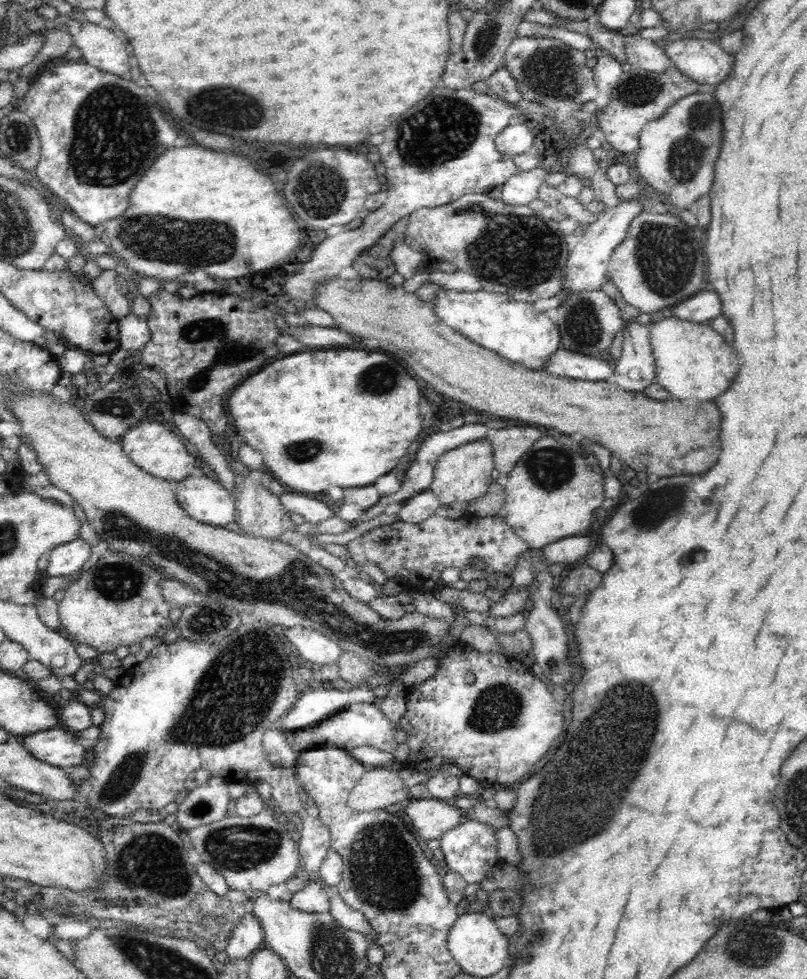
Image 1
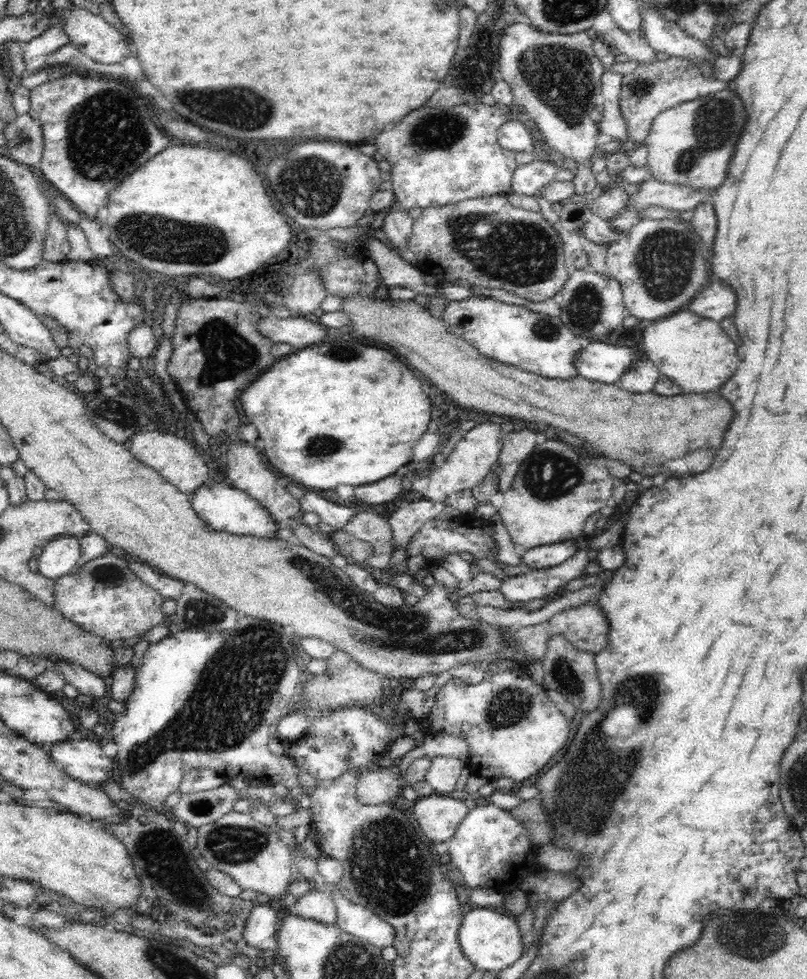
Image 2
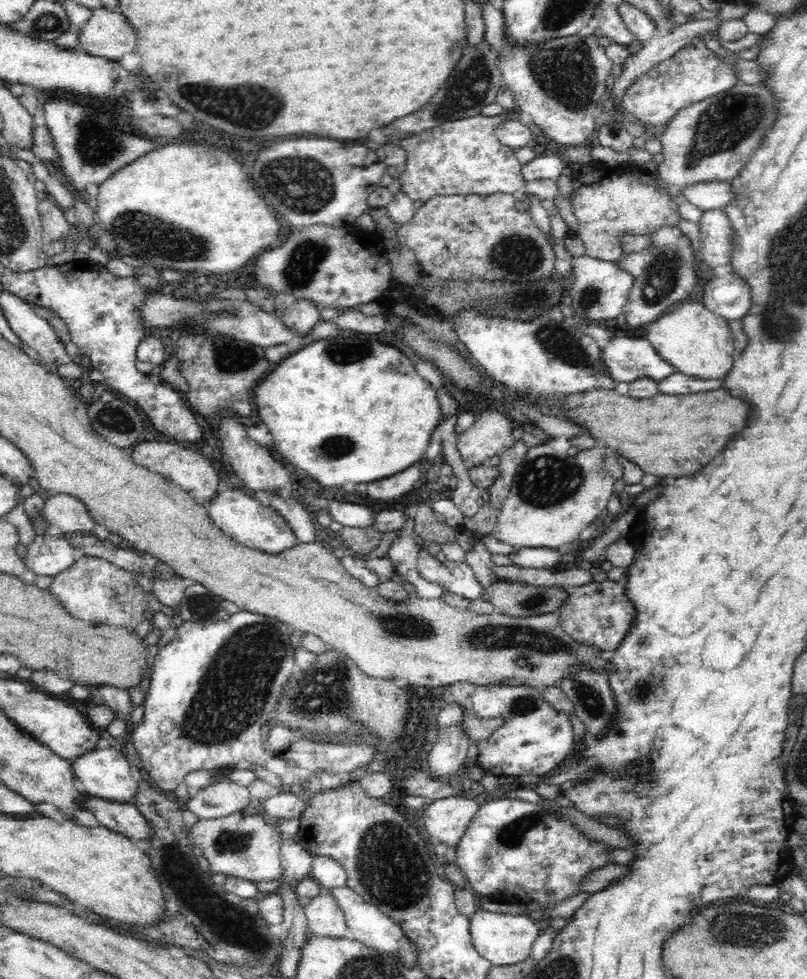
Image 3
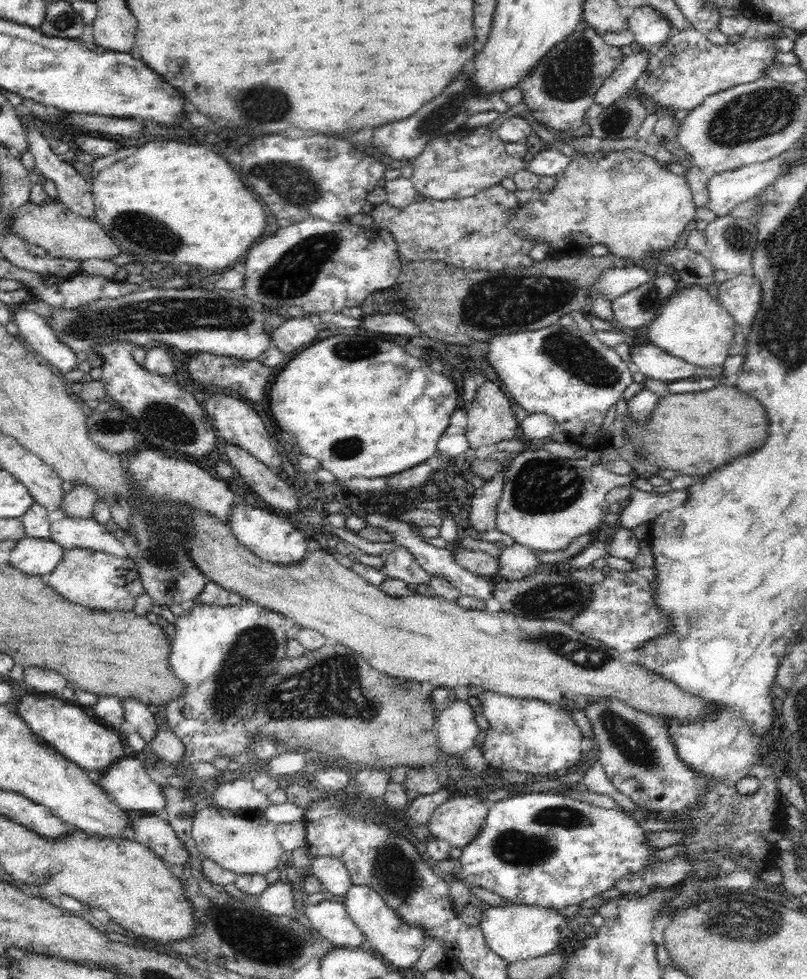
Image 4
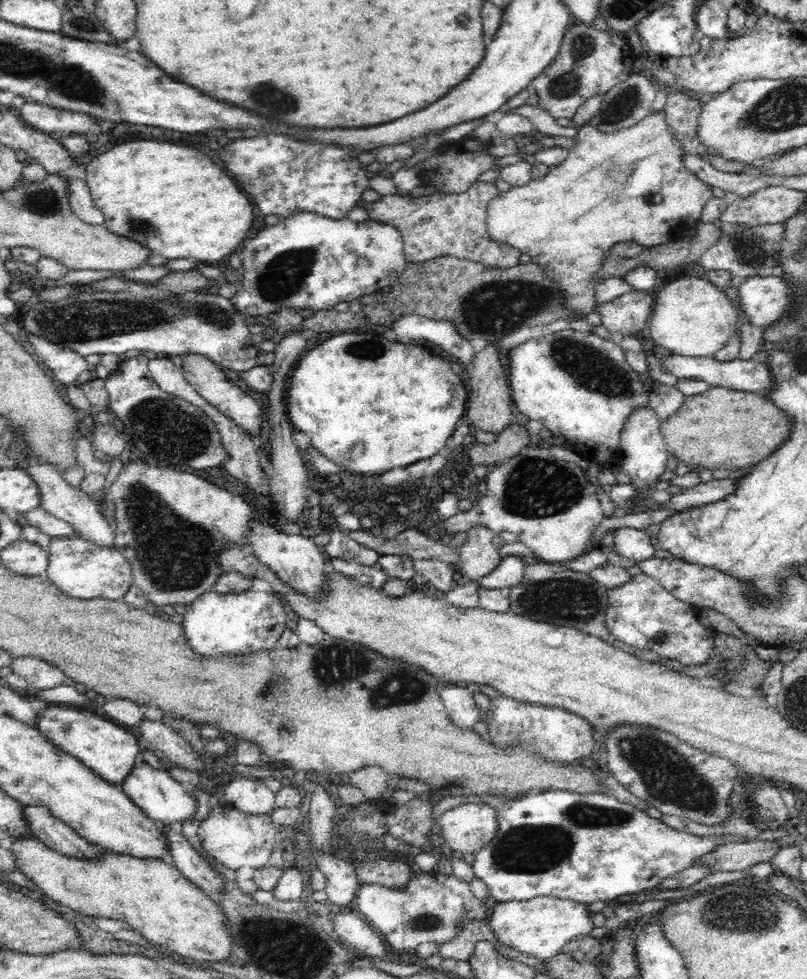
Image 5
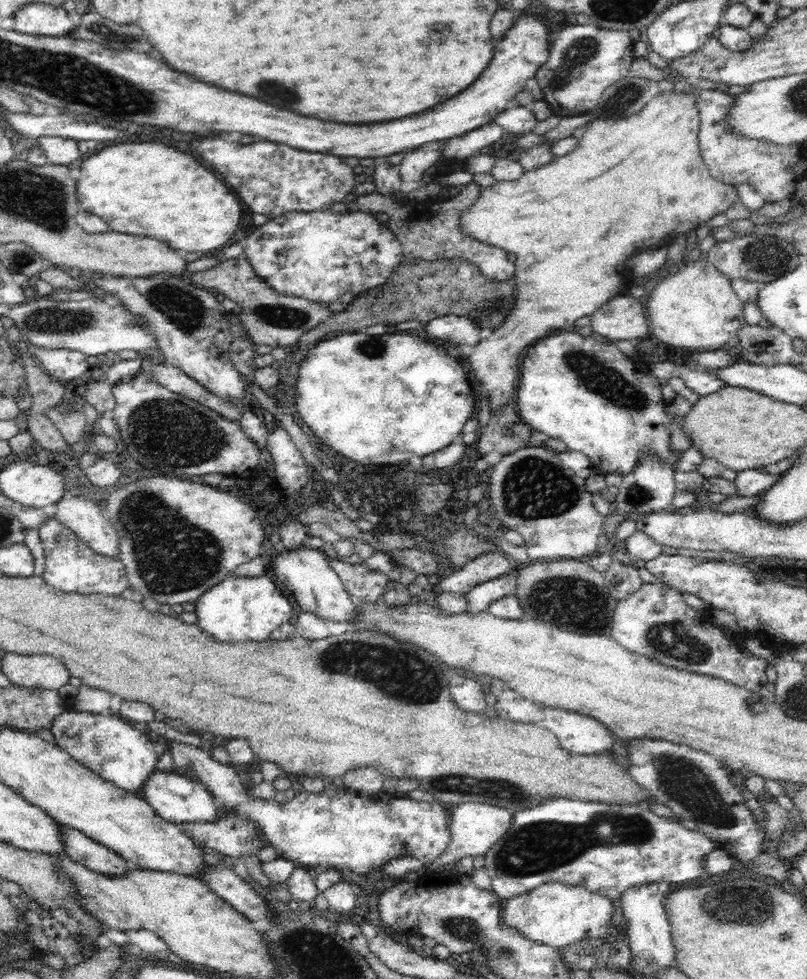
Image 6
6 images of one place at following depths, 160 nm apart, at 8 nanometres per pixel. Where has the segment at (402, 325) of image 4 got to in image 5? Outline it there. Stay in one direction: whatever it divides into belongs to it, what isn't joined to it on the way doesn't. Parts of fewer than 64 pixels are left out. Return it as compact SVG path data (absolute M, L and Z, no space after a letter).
M404 315L391 322L388 334L404 345L414 343L438 344L446 352L460 358L466 368L472 366L476 350L465 336L458 334L456 328L447 320L432 320L420 315Z

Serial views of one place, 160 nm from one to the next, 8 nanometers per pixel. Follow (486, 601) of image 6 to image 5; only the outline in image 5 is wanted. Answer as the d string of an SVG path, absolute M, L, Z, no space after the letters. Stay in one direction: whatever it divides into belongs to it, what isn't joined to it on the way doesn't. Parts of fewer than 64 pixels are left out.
M503 553L503 558L495 569L477 580L477 587L486 589L501 589L516 586L522 582L526 564L522 562L522 558L515 555L507 555Z

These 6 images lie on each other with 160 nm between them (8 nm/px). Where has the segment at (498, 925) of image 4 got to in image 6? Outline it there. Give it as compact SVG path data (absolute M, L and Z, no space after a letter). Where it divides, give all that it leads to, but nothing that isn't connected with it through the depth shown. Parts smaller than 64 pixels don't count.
M544 882L527 894L504 901L501 914L504 926L511 926L534 942L546 946L568 946L593 938L603 938L610 932L610 918L613 917L613 901L594 894L579 883Z

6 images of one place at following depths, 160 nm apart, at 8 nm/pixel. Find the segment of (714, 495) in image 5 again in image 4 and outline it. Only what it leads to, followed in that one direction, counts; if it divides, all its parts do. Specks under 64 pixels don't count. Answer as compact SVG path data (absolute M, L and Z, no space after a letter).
M631 484L630 502L620 512L620 526L633 530L640 524L654 520L659 514L680 506L687 499L687 490L672 490L655 493L640 490Z

